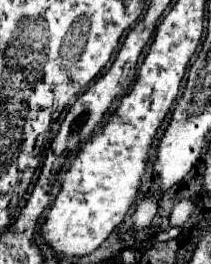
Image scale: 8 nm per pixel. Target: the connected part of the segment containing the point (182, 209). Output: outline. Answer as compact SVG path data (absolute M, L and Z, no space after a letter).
M183 199L183 201L175 203L175 207L171 209L171 215L169 215L169 225L181 227L191 217L193 211L195 211L195 203L191 199Z

